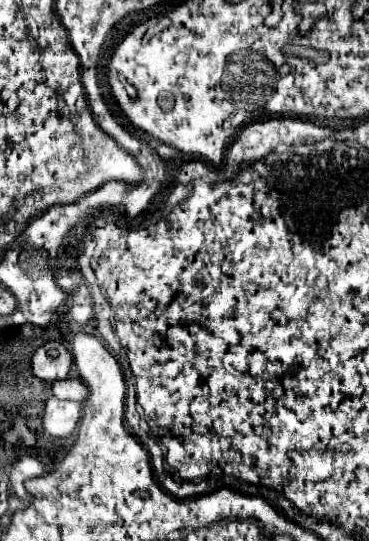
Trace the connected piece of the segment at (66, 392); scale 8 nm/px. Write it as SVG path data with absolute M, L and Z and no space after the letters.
M63 379L63 381L55 381L53 383L53 395L57 399L83 403L87 399L87 395L89 395L89 389L77 379Z

